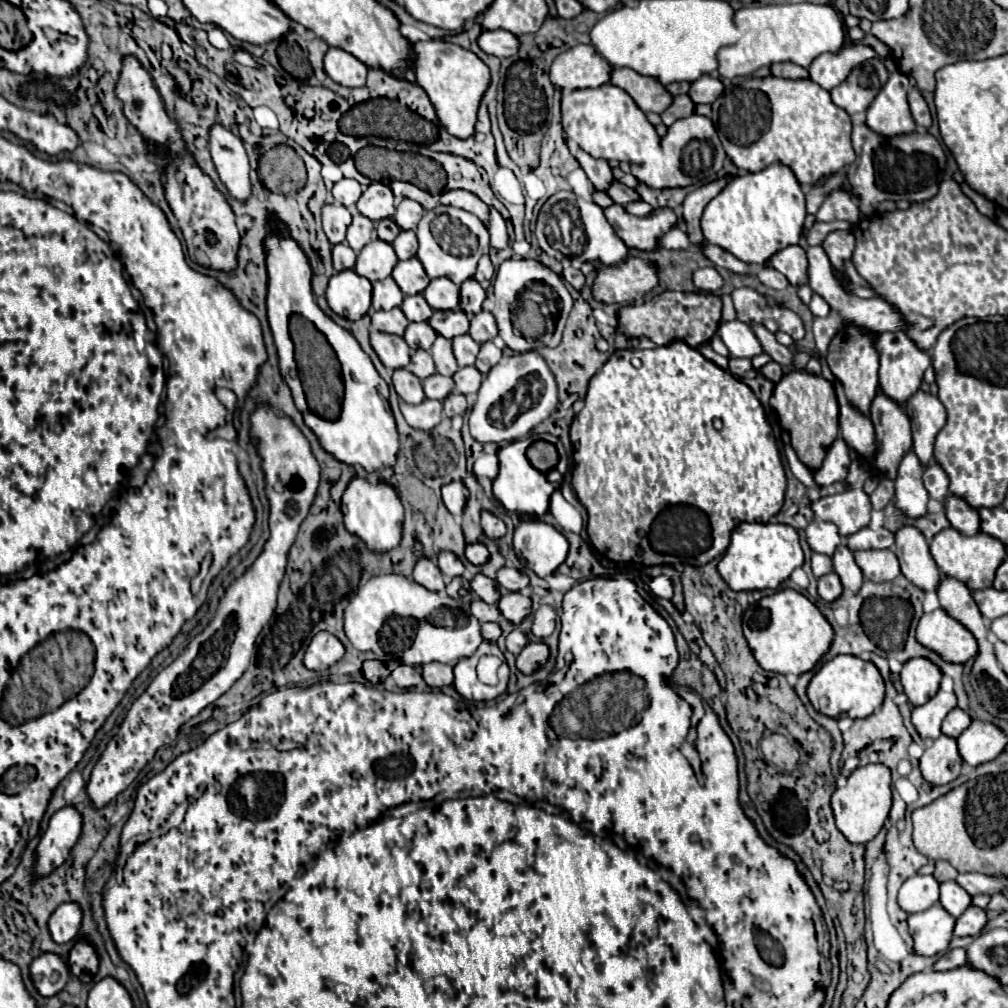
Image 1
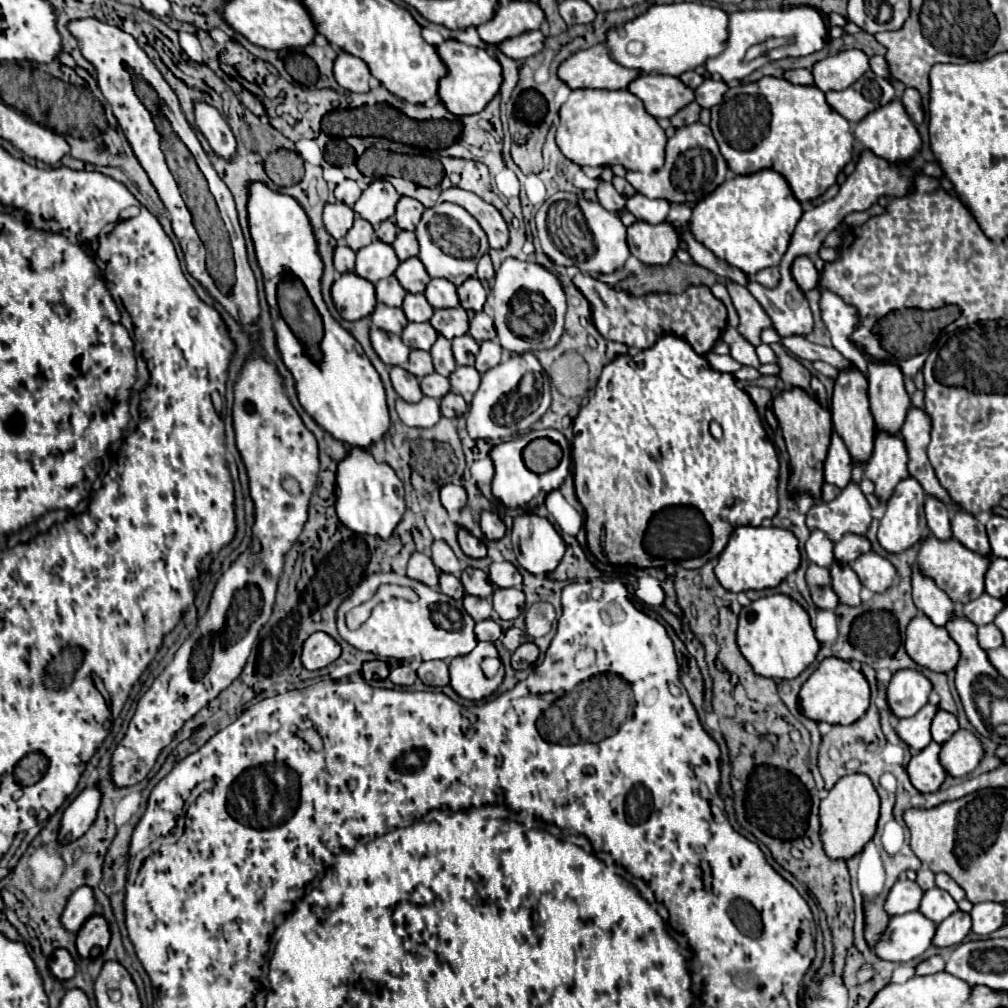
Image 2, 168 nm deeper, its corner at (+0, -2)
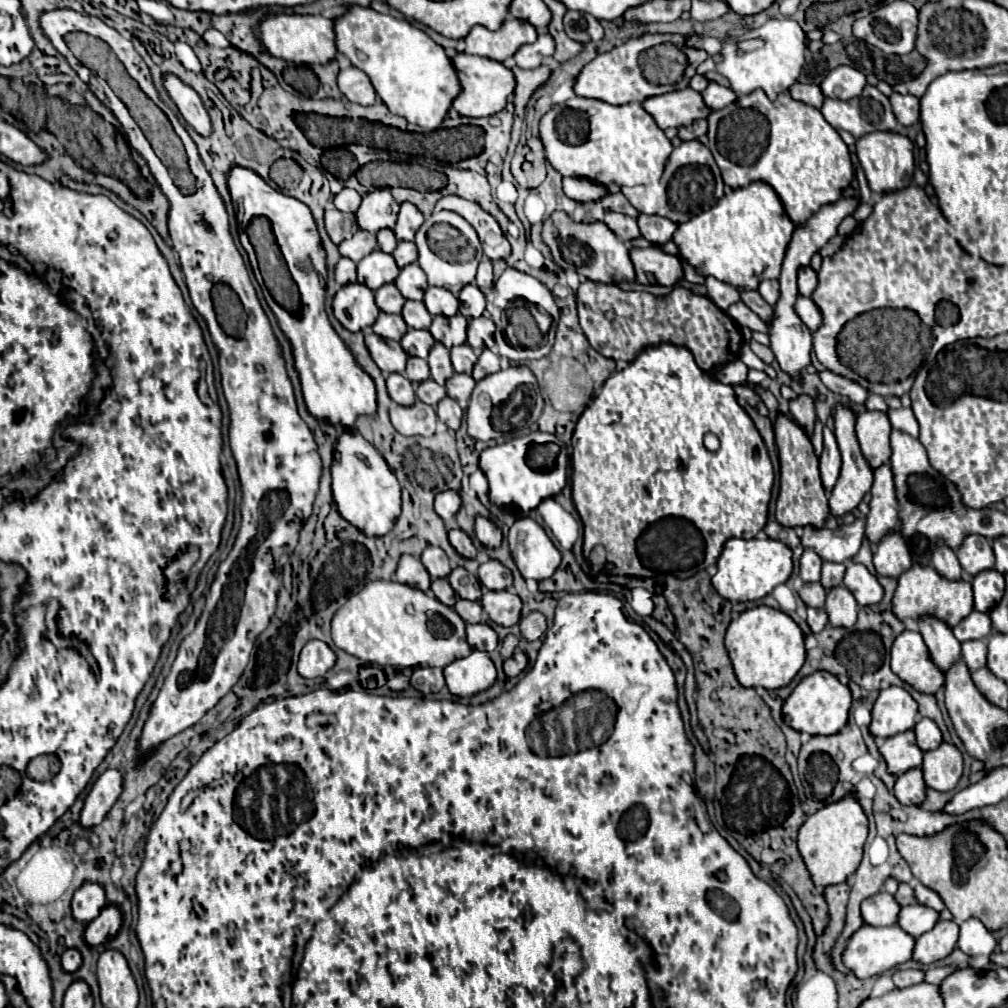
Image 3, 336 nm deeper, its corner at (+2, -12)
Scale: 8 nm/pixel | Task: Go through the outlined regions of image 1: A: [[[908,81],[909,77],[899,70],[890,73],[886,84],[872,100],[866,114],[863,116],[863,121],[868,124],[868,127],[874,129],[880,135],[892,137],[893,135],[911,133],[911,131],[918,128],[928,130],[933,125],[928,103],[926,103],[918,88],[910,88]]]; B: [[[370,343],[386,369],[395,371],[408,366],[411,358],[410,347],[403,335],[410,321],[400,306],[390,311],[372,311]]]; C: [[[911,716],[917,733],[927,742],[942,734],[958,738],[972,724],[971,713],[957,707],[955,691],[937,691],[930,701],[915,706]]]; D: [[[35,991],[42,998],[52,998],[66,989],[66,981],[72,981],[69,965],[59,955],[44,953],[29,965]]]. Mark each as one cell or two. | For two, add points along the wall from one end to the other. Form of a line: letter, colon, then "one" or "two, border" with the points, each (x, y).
A: two, border (911, 88), (907, 92), (908, 108), (912, 119), (918, 127)
B: two, border (371, 330), (380, 330), (402, 337)
C: two, border (956, 707), (941, 721), (940, 730), (942, 733)
D: one

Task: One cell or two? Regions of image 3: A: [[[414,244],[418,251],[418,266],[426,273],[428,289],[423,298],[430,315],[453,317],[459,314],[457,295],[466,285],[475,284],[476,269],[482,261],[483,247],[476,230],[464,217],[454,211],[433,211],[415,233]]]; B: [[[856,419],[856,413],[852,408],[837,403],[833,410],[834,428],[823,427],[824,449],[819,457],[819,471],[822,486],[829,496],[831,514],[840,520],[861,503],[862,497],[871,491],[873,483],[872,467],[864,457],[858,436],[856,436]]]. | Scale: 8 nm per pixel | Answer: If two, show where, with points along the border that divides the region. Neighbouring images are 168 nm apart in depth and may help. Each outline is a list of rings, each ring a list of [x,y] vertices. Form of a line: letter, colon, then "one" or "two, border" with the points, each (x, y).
A: two, border (428, 286), (435, 285), (447, 288), (456, 296)
B: two, border (833, 429), (833, 435), (840, 453), (840, 470), (837, 481), (828, 494)

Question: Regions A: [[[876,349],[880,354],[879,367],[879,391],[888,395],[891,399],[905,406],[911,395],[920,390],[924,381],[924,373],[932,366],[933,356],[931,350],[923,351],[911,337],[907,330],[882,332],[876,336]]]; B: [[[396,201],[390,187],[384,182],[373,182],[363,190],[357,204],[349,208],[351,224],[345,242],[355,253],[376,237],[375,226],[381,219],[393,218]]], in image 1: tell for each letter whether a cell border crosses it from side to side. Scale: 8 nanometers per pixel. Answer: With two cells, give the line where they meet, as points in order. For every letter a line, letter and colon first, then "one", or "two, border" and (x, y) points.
A: one
B: two, border (356, 205), (365, 216), (375, 225)

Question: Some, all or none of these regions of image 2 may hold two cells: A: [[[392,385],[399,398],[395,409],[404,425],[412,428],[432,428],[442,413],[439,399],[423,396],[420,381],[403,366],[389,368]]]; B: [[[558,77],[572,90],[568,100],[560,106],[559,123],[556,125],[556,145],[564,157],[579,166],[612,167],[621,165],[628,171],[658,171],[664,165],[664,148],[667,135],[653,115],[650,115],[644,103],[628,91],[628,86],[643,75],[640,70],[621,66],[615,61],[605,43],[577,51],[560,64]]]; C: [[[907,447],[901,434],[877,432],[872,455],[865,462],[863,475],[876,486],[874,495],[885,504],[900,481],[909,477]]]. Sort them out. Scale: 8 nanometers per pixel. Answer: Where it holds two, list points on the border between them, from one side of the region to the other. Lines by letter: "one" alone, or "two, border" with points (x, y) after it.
A: two, border (423, 396), (418, 402), (408, 402), (401, 397), (399, 398)
B: two, border (626, 88), (609, 90), (585, 87), (572, 90)
C: one

